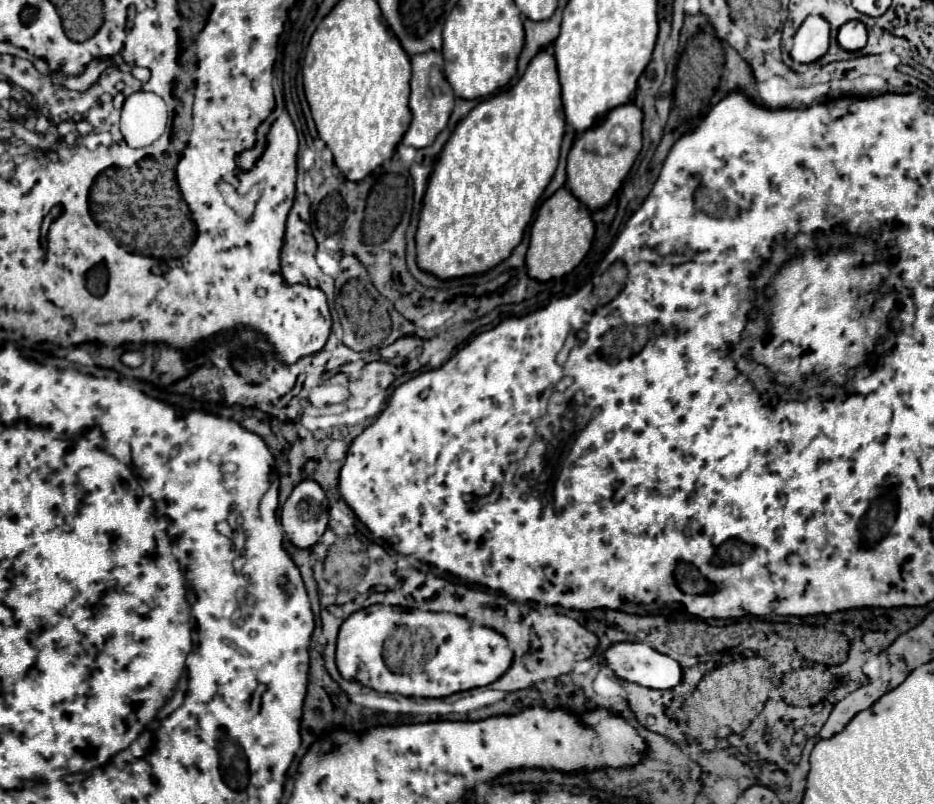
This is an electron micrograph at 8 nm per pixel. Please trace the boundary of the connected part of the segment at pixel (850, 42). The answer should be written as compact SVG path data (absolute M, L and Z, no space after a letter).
M851 20L851 22L847 22L847 24L843 24L839 28L837 40L839 40L839 46L843 50L857 52L857 50L861 50L867 44L867 30L865 30L865 26L861 22Z

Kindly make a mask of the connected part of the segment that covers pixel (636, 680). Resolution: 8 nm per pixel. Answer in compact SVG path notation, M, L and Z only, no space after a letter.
M637 642L611 644L603 652L601 664L627 682L659 690L675 688L683 674L681 666L673 658Z

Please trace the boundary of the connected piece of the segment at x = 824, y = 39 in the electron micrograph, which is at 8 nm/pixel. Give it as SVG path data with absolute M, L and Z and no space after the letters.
M821 16L807 18L795 34L791 58L799 64L811 64L819 60L829 48L829 24Z

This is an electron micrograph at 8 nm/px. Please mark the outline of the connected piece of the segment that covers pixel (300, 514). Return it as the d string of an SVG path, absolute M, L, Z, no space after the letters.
M303 480L281 508L281 526L293 546L305 550L319 542L329 522L329 502L315 480Z

